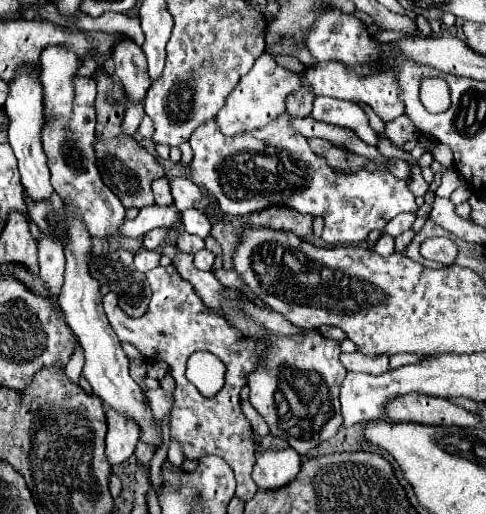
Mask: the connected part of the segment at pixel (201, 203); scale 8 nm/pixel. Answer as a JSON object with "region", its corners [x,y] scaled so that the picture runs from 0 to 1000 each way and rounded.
{"region":[[[364,344],[352,356],[352,379],[360,387],[360,403],[368,411],[381,411],[385,403],[405,403],[405,407],[422,407],[430,395],[438,395],[438,387],[414,379],[409,364],[381,344]]]}

